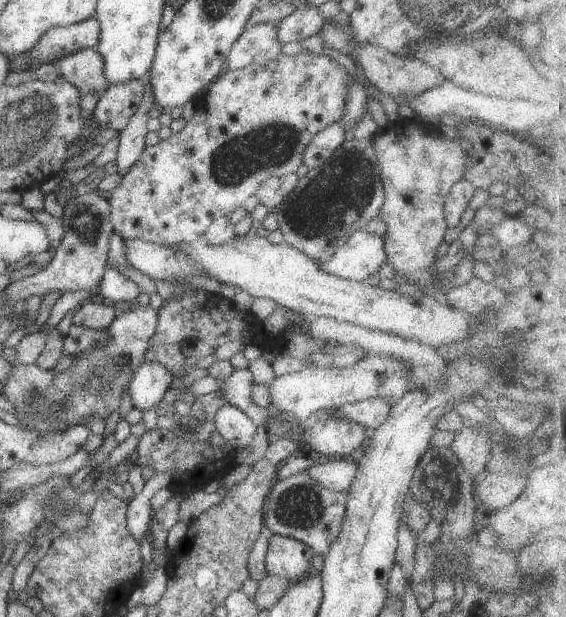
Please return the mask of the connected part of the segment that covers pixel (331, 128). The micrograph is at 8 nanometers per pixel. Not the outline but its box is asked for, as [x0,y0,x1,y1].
[303,122,347,168]

